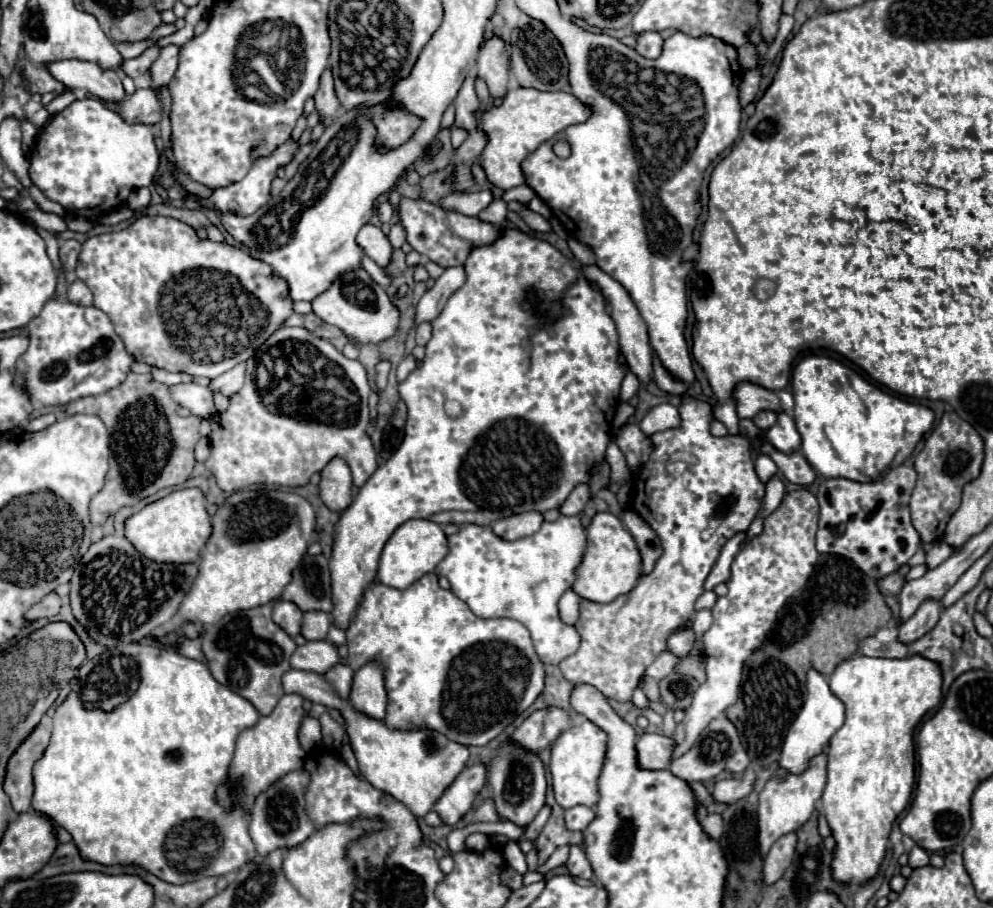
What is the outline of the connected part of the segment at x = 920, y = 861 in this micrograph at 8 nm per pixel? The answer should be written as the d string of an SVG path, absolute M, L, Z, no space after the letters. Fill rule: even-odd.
M917 845L909 851L909 867L923 867L929 865L929 853L925 849L919 849Z

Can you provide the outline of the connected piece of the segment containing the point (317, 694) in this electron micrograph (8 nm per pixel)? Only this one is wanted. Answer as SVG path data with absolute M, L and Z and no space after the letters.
M289 669L287 673L283 673L281 683L285 693L297 693L313 703L341 709L347 719L347 733L361 775L367 781L371 781L371 785L375 785L377 789L383 789L393 797L399 797L399 801L403 801L403 805L407 805L407 809L411 809L415 817L425 817L433 809L435 801L443 795L443 791L451 785L451 781L455 781L455 777L467 765L467 747L447 741L443 735L435 731L399 731L389 729L383 721L365 717L353 711L353 707L347 701L337 697L337 693L319 673Z

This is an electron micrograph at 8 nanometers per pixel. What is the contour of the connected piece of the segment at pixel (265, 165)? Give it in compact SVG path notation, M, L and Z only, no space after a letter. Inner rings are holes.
M287 141L283 143L279 149L275 149L275 153L271 153L271 157L261 157L255 161L255 165L249 169L247 177L229 185L229 187L221 187L221 189L215 189L213 195L209 199L203 199L203 201L195 201L195 199L185 199L185 207L189 209L205 209L205 207L213 207L213 209L219 209L223 213L231 211L231 213L237 213L237 215L251 215L255 213L259 207L263 207L269 199L271 199L271 193L269 193L269 185L271 181L275 179L275 171L279 167L285 167L297 153L299 149L299 143L295 141Z

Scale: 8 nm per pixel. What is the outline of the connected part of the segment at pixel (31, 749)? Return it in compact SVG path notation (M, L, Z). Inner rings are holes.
M37 725L37 729L23 741L23 745L11 755L11 761L7 763L7 781L5 789L11 797L11 805L15 813L31 811L31 795L33 795L33 775L31 769L35 761L43 755L47 743L49 743L49 731L43 725Z

